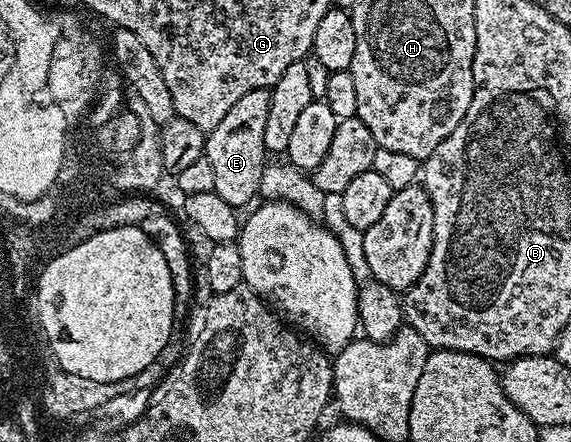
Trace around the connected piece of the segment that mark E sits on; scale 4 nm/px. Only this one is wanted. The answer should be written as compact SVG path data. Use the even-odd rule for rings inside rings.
M266 89L249 91L249 95L237 99L237 103L233 103L233 108L225 114L225 119L221 119L221 123L217 123L217 127L213 127L213 131L206 134L205 156L209 159L209 163L213 163L214 193L221 195L221 199L225 199L225 203L236 207L247 204L247 206L250 206L259 197L259 184L261 183L263 166L268 164L269 161L269 154L265 147L265 118L269 115L270 98L271 94Z

